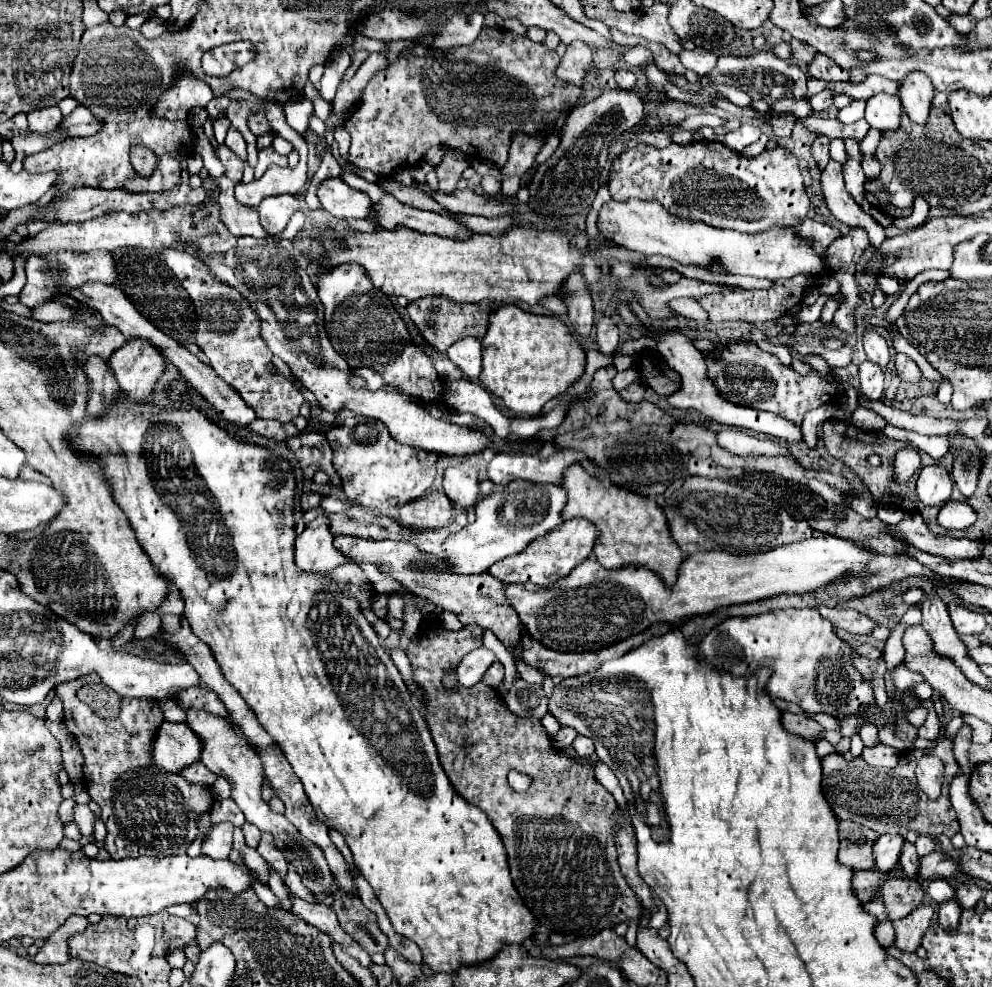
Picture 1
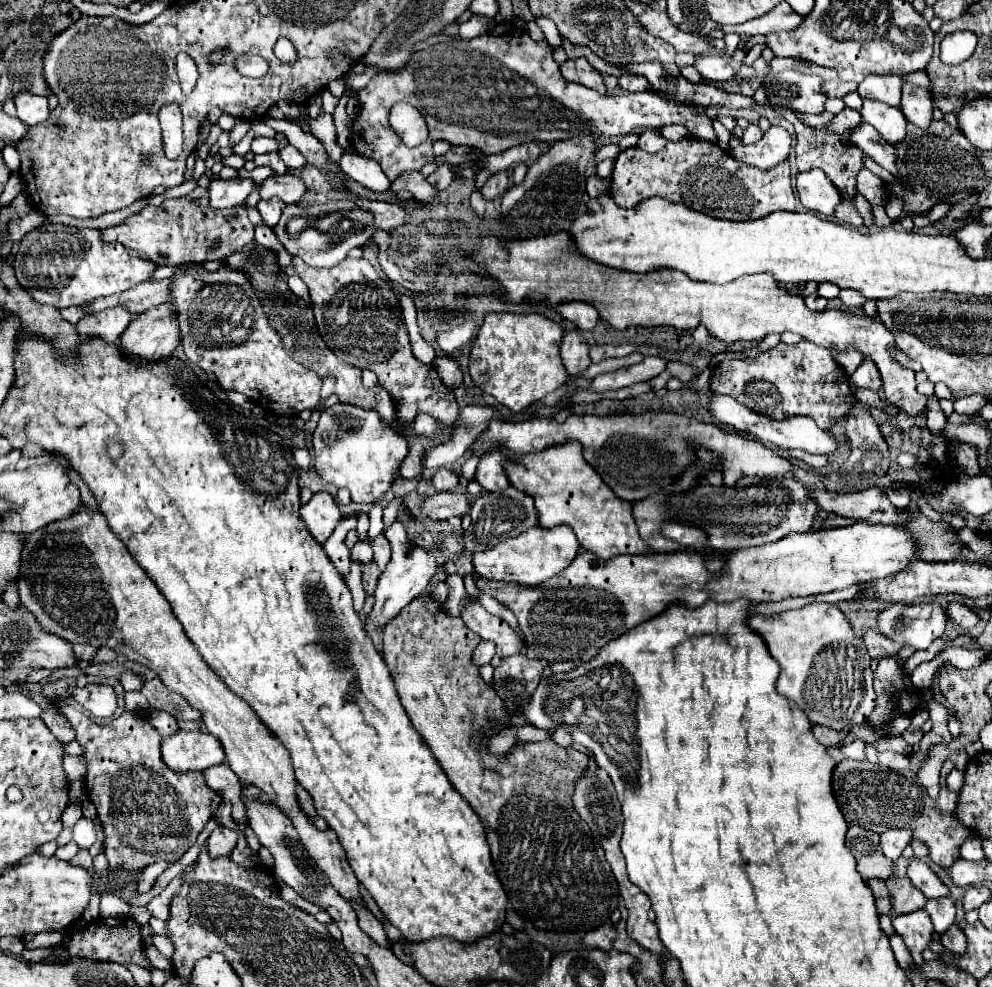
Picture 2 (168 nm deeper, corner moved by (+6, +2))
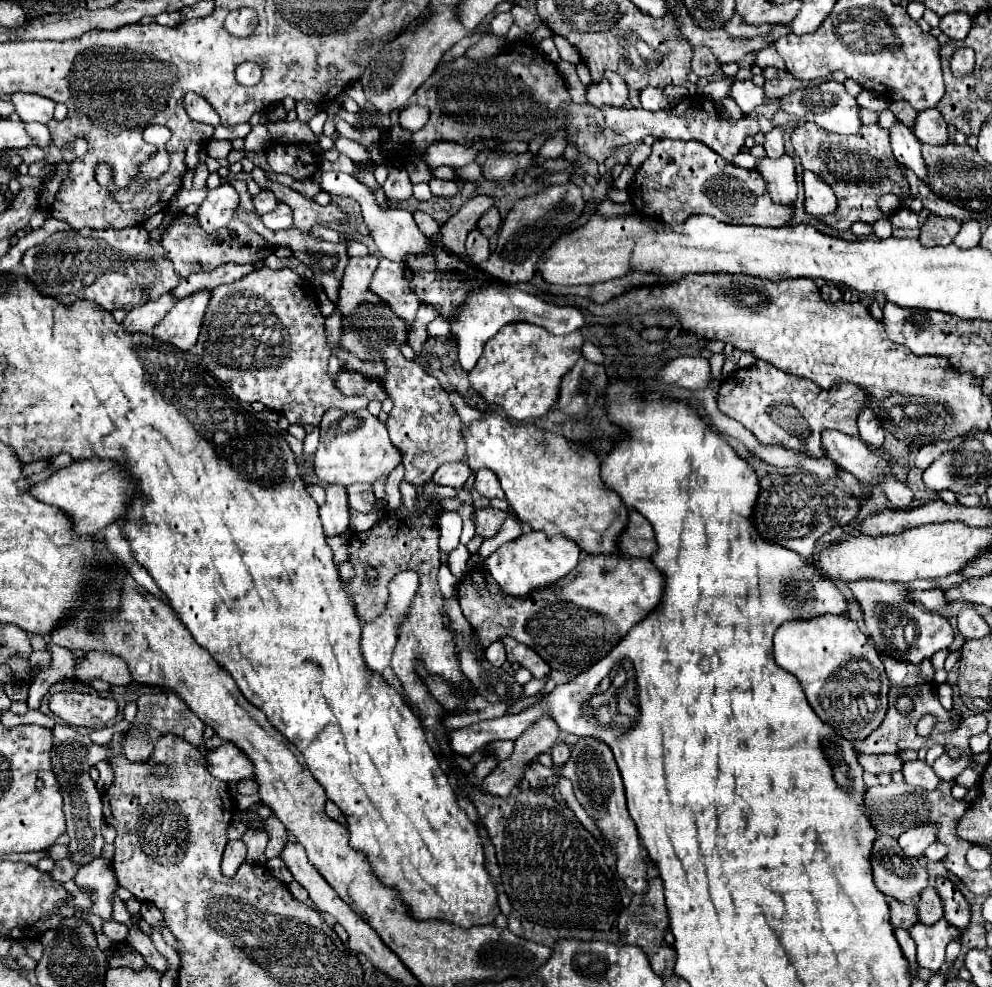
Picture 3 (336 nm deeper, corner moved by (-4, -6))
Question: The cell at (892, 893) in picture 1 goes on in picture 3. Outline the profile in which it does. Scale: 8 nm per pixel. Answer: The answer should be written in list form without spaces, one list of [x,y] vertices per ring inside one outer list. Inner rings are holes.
[[[931,885],[925,891],[921,891],[919,903],[915,907],[917,907],[917,913],[919,913],[919,921],[925,923],[925,925],[933,925],[943,917],[941,899],[939,899],[935,887],[931,887]]]

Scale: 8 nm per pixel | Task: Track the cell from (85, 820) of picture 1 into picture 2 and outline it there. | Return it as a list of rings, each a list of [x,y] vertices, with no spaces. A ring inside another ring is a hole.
[[[81,817],[73,829],[73,841],[79,845],[79,849],[91,849],[91,845],[95,843],[95,827],[91,823],[91,819]]]

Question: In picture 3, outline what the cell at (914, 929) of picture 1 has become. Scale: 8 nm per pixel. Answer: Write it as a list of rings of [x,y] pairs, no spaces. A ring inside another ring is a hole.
[[[941,919],[935,925],[915,923],[909,929],[909,935],[913,937],[913,941],[917,945],[917,963],[921,967],[937,971],[945,963],[947,943],[953,937],[959,937],[961,931],[957,931],[953,925],[949,925],[945,919]]]

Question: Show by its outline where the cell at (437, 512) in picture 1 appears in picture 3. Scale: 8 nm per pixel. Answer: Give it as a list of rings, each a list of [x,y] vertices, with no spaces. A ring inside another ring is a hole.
[[[491,507],[477,509],[475,519],[473,519],[477,535],[493,537],[497,533],[497,529],[501,527],[503,519],[505,519],[505,511],[497,511],[497,509],[491,509]]]

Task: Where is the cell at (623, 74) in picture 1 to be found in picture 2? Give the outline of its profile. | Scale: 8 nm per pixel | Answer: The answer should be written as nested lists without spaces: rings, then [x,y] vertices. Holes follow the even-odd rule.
[[[621,75],[619,85],[629,91],[629,93],[639,93],[639,91],[649,91],[651,85],[643,75]]]

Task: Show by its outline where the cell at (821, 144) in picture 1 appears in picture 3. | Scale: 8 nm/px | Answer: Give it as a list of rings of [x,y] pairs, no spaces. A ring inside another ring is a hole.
[[[877,123],[861,125],[857,135],[835,133],[835,139],[791,139],[791,143],[801,159],[803,169],[823,177],[823,181],[835,191],[839,199],[839,211],[831,217],[823,217],[821,221],[839,231],[849,229],[855,221],[879,221],[883,215],[877,209],[877,199],[883,193],[895,193],[899,197],[909,193],[907,181],[903,179],[901,171],[897,169],[897,161],[891,155],[889,131]]]

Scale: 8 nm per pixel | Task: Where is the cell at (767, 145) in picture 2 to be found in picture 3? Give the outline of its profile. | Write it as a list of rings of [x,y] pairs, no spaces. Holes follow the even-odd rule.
[[[787,153],[779,159],[761,157],[757,161],[757,171],[763,175],[767,183],[767,191],[771,199],[779,203],[793,203],[797,197],[797,179],[795,179],[795,163]]]

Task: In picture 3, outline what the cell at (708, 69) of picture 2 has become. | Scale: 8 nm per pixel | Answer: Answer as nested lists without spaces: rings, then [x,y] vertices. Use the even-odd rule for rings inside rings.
[[[735,81],[731,87],[731,97],[743,113],[751,113],[757,105],[761,105],[763,89],[753,85],[753,81]]]

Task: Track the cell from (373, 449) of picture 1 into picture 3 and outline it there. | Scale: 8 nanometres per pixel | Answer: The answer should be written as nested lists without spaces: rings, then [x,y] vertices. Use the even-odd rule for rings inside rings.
[[[329,409],[321,419],[321,443],[315,453],[315,475],[327,485],[349,487],[353,483],[375,485],[403,461],[403,453],[391,443],[387,425],[367,409],[345,413]]]

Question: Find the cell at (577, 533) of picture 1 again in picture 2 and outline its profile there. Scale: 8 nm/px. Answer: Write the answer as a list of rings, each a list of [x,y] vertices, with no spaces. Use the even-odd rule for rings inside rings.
[[[567,525],[555,527],[551,531],[545,531],[541,527],[531,527],[529,531],[523,531],[517,537],[503,539],[489,551],[473,555],[473,567],[475,573],[485,579],[495,581],[513,581],[523,585],[539,585],[557,573],[561,573],[579,553],[577,537],[573,535],[573,529]]]

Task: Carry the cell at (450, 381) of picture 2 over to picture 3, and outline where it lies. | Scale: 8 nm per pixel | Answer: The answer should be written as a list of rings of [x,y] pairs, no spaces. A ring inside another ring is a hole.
[[[491,279],[477,291],[471,291],[463,305],[459,305],[459,309],[451,315],[451,335],[457,339],[459,365],[463,371],[469,373],[477,365],[485,343],[507,323],[533,323],[545,327],[553,335],[567,335],[571,331],[581,329],[585,325],[585,317],[577,307],[559,307],[543,301],[535,293],[527,293]]]

